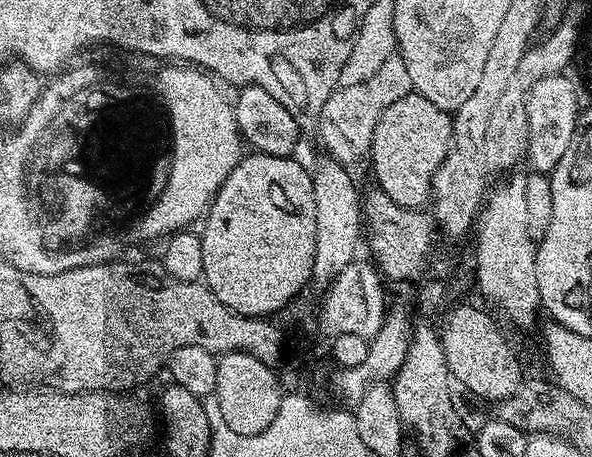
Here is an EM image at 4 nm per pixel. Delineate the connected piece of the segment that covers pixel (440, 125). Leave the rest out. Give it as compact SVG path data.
M413 90L385 108L384 114L377 120L370 159L372 158L374 164L374 174L379 189L388 194L395 204L402 208L419 209L424 206L424 202L426 204L429 201L432 177L443 162L449 144L449 127L450 120L447 113Z

